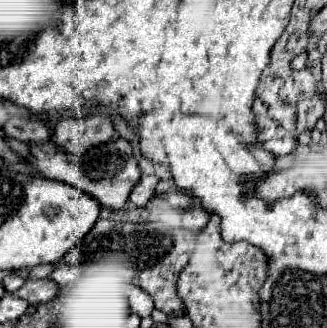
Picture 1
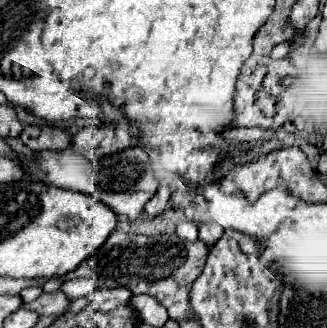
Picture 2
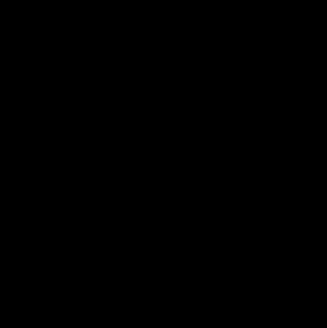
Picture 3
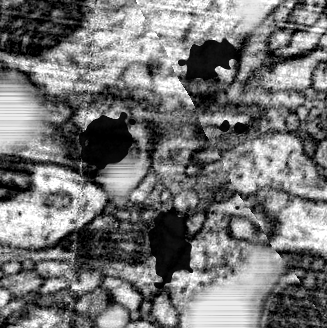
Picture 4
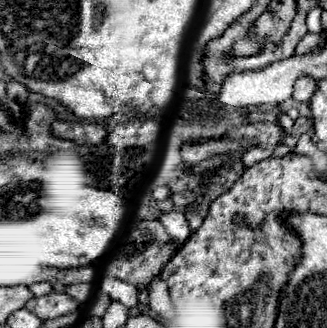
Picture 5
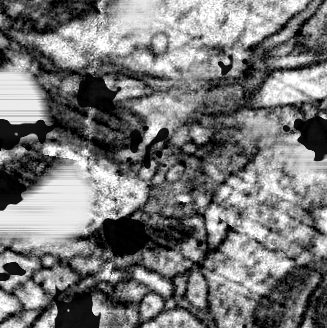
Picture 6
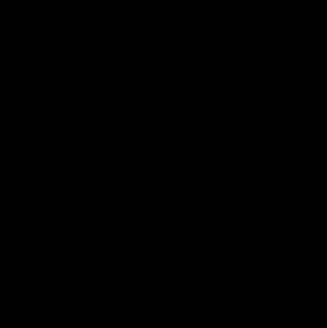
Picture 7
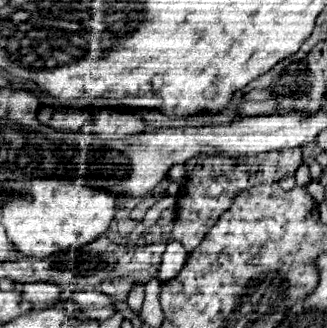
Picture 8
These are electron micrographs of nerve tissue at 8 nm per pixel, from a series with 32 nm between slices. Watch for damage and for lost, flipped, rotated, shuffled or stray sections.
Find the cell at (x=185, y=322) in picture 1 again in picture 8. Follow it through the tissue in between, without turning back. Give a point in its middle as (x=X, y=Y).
(x=153, y=315)

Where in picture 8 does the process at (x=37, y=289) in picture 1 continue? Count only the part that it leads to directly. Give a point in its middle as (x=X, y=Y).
(x=10, y=304)

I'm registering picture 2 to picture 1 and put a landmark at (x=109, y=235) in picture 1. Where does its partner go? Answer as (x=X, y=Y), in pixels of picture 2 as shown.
(x=124, y=247)

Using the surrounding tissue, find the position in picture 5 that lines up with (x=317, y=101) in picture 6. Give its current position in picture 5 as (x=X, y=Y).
(x=277, y=103)

